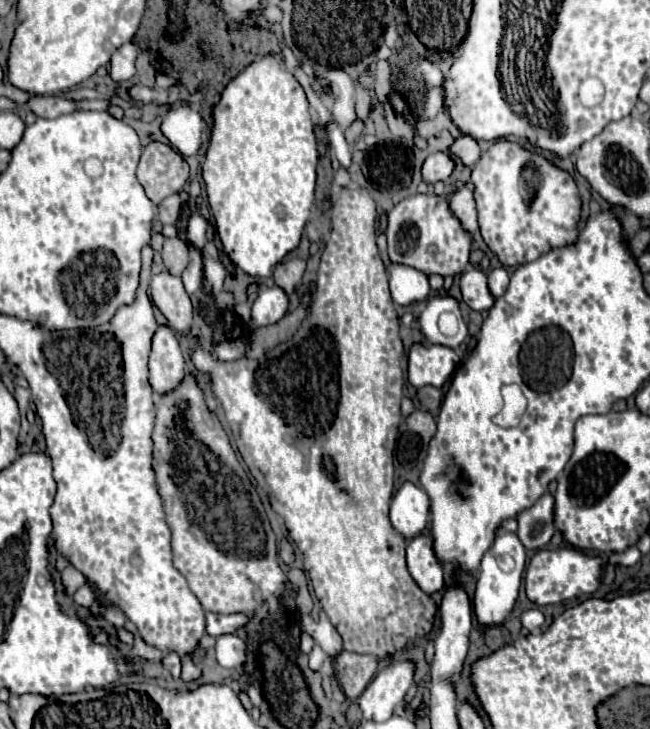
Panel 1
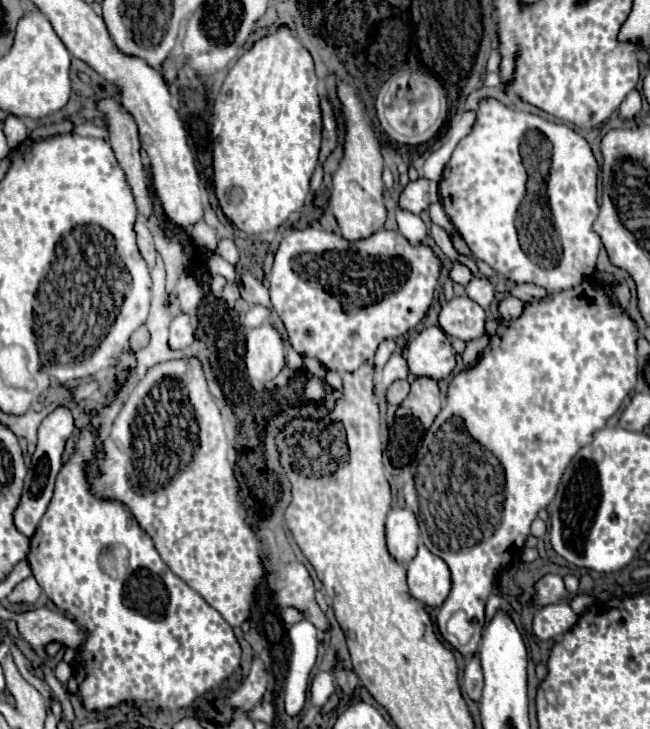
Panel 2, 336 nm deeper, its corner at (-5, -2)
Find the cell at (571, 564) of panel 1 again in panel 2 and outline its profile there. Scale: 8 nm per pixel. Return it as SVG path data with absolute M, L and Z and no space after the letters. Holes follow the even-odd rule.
M546 574L538 580L536 584L536 596L534 596L534 604L538 606L538 602L542 606L546 604L552 604L554 600L560 600L564 596L566 588L564 588L564 582L558 574Z

